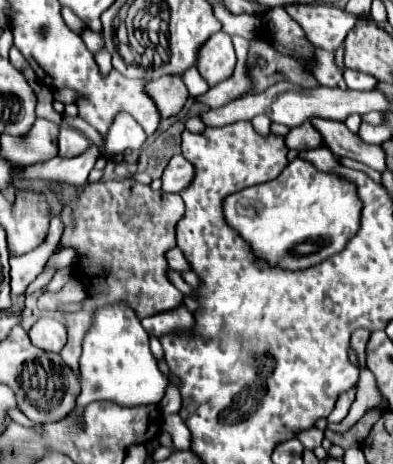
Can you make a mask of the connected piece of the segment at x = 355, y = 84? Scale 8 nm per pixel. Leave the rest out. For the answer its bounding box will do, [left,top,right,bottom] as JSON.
[345,68,377,90]

